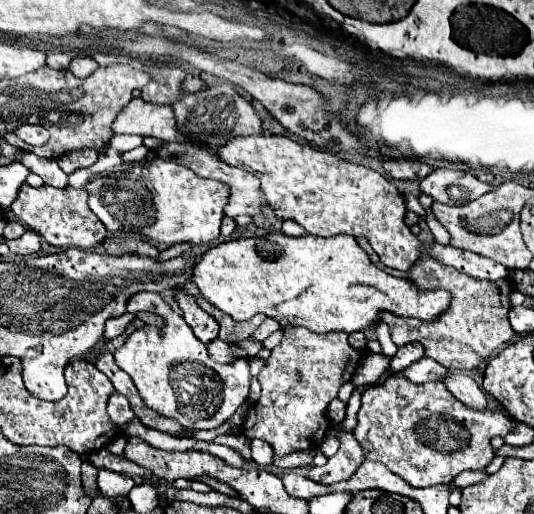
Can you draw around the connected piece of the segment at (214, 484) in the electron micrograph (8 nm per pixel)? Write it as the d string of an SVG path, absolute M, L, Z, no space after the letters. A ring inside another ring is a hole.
M203 476L203 477L196 477L196 478L192 478L192 480L197 480L197 481L202 481L204 483L206 483L207 485L209 485L211 487L211 489L216 490L222 494L228 495L228 496L232 496L232 497L237 497L237 493L235 493L235 491L233 491L233 489L231 487L229 487L227 484L209 477L209 476Z

